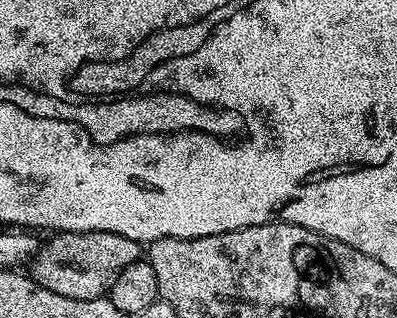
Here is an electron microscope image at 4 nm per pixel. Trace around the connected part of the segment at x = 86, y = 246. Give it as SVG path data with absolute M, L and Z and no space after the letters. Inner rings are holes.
M58 232L47 237L49 240L39 245L30 261L32 281L46 290L54 290L54 294L62 294L62 298L78 298L79 300L98 300L107 297L114 286L118 274L126 270L126 266L134 266L142 258L141 241L134 238L122 238L122 234L109 232Z

